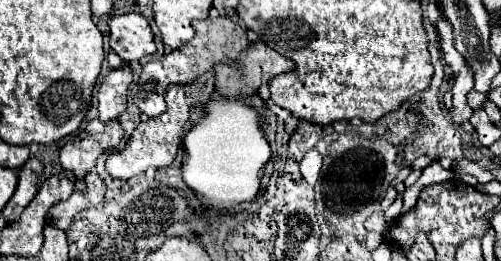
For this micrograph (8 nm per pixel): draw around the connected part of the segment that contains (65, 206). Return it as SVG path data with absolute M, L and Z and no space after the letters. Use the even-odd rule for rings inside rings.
M74 192L68 200L58 202L56 206L52 206L52 210L48 212L48 224L58 226L60 230L66 230L66 228L70 226L72 218L74 218L80 210L84 210L84 208L88 208L88 206L90 206L90 202L88 202L86 194L84 194L84 192Z

